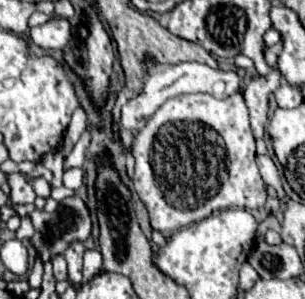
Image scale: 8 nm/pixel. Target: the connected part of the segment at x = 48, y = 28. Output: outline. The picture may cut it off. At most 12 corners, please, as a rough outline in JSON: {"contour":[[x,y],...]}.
{"contour":[[65,18],[31,28],[33,44],[63,50],[71,32]]}

